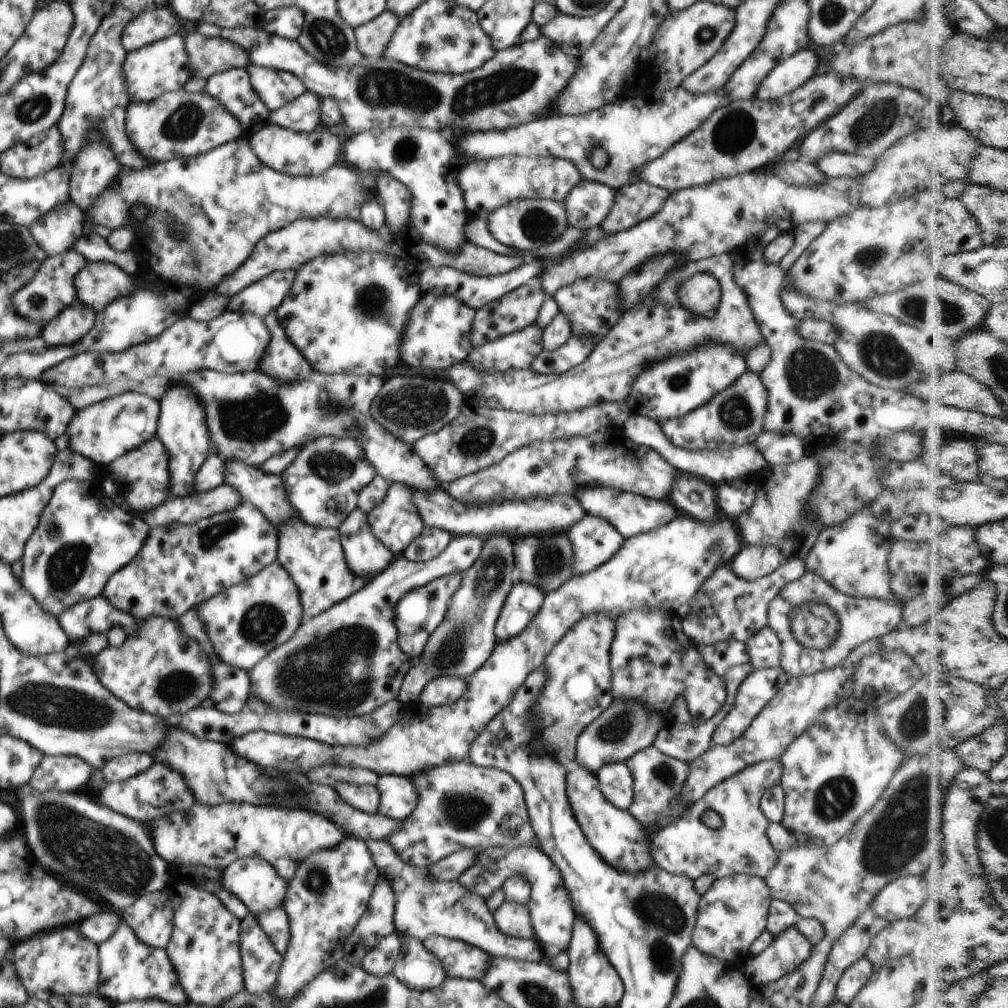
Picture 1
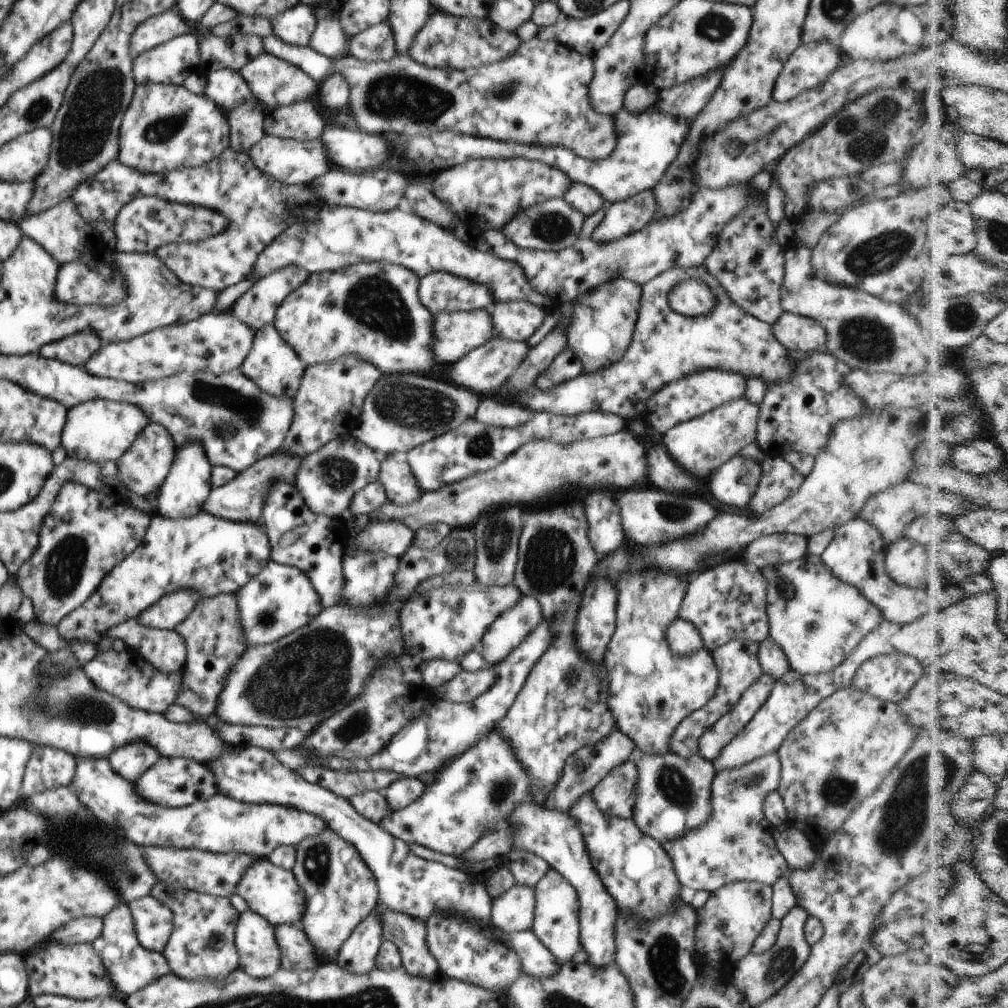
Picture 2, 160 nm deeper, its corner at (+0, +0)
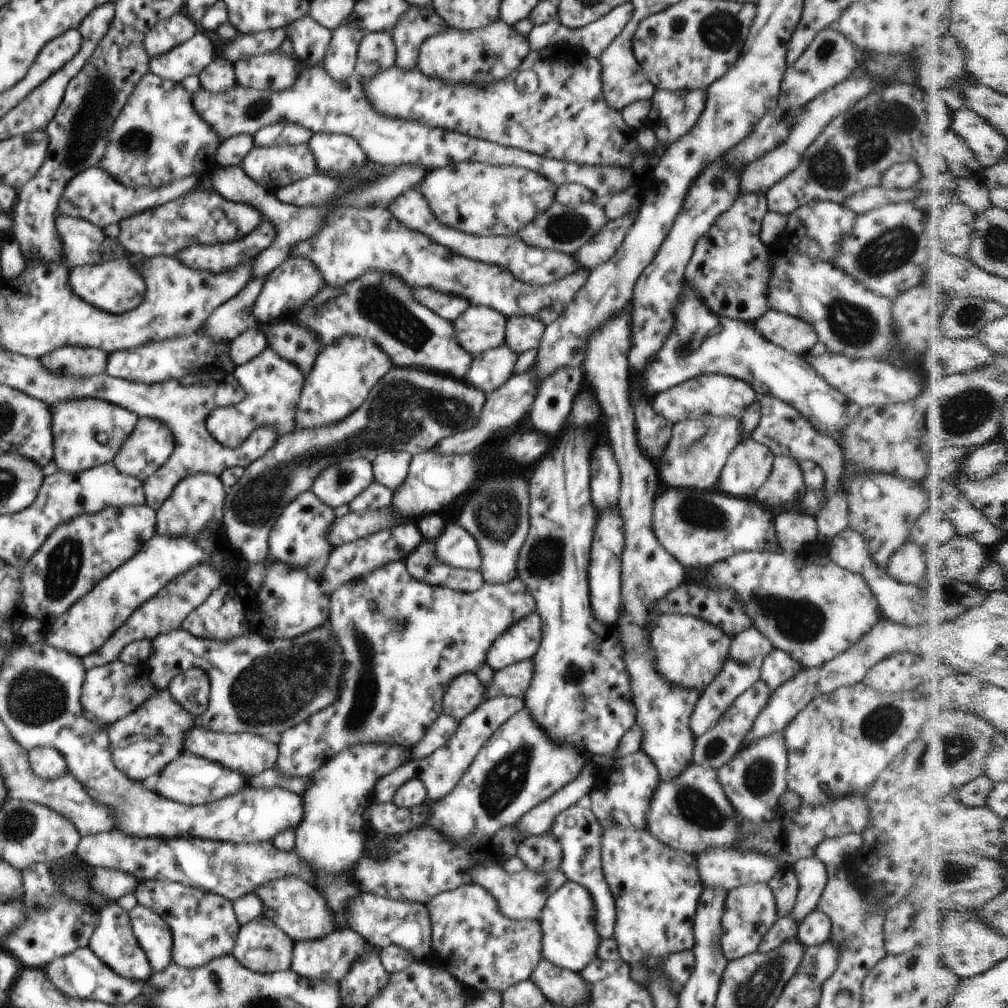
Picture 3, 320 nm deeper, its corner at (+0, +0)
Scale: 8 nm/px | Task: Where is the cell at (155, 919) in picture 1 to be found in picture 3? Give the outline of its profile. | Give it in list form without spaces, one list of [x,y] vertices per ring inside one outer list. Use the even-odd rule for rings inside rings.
[[[136,905],[130,912],[134,936],[146,953],[152,975],[173,962],[173,936],[166,921],[152,909]]]

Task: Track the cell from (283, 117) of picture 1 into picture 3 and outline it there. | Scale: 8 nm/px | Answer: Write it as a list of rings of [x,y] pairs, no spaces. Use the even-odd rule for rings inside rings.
[[[276,123],[265,126],[253,136],[254,147],[282,145],[303,145],[314,133],[307,128],[292,123]]]

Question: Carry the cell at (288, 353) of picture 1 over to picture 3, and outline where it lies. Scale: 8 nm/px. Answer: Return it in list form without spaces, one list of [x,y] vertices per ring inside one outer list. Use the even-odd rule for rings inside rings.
[[[270,347],[266,348],[246,364],[233,370],[233,377],[244,389],[245,395],[238,406],[224,410],[216,408],[206,422],[208,432],[224,446],[240,446],[258,427],[274,429],[278,436],[296,429],[295,416],[301,390],[305,381],[302,371],[291,362],[280,358]]]

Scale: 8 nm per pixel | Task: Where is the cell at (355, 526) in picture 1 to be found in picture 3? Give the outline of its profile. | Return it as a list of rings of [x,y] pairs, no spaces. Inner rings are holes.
[[[396,561],[381,566],[379,569],[368,573],[366,577],[350,581],[346,585],[339,586],[335,591],[329,594],[329,617],[327,620],[330,634],[333,634],[339,642],[344,659],[344,672],[339,678],[340,696],[337,696],[328,708],[322,708],[318,712],[312,713],[308,720],[299,722],[296,726],[281,732],[277,738],[279,755],[276,761],[278,772],[284,777],[309,777],[312,773],[328,760],[331,756],[338,754],[340,750],[347,749],[352,744],[358,742],[378,742],[385,745],[404,745],[413,747],[417,742],[423,739],[428,732],[430,725],[443,712],[443,696],[447,688],[452,684],[456,677],[462,673],[476,673],[482,665],[487,664],[487,654],[491,649],[492,643],[505,631],[522,621],[529,614],[537,610],[537,602],[532,596],[526,583],[520,578],[514,578],[510,582],[502,584],[484,583],[477,591],[467,593],[458,592],[446,587],[437,587],[426,584],[418,579],[412,578],[408,572],[405,561]]]

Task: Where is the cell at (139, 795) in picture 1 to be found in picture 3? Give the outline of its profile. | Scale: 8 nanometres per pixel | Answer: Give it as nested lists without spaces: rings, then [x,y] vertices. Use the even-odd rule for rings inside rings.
[[[184,751],[177,759],[163,768],[156,782],[155,792],[162,798],[171,801],[187,805],[205,805],[236,794],[248,785],[246,776],[241,772],[230,770],[219,762],[196,756],[192,754],[192,751]]]

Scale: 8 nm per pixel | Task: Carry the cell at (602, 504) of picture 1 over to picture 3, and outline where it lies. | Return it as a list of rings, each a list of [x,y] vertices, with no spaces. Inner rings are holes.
[[[670,487],[662,496],[655,498],[653,531],[660,544],[686,569],[703,569],[742,551],[784,551],[777,541],[775,516],[770,511],[762,508],[755,499],[738,498],[716,489],[698,492],[694,489]]]

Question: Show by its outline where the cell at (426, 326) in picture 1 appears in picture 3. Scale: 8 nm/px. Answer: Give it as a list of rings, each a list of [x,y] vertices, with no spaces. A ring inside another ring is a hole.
[[[470,305],[453,325],[460,346],[472,356],[505,344],[507,318],[493,308]]]

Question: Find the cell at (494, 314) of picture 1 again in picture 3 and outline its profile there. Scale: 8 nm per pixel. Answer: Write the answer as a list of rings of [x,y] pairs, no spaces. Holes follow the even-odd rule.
[[[513,316],[505,326],[505,344],[517,355],[538,349],[545,324],[534,317]]]

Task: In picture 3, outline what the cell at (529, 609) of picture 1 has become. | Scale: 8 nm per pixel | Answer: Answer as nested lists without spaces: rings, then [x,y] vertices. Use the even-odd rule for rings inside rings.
[[[538,612],[505,630],[487,654],[487,665],[493,671],[506,669],[511,664],[529,659],[536,654],[542,640],[542,623]]]

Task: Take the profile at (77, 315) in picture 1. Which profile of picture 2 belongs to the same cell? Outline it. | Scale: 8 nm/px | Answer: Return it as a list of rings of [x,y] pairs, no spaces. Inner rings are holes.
[[[84,331],[48,343],[38,353],[47,359],[56,359],[69,365],[84,367],[101,346],[101,340],[96,333]]]

